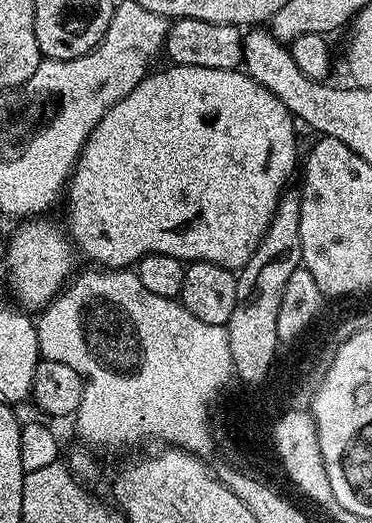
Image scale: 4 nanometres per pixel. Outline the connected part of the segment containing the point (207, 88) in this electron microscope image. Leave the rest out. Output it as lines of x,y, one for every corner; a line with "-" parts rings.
171,65
166,67
160,73
156,71
148,72
141,83
137,83
137,87
133,87
133,91
129,91
129,95
125,95
125,99
121,99
113,107
109,107
109,111
104,117
95,124
95,129
89,135
89,139
85,143
85,147
79,152
79,158
75,164
75,170
71,172
71,180
67,182
65,190
65,202
67,201
67,233
71,236
71,241
75,244
75,249
81,256
87,260
87,263
94,263
99,267
106,267
108,270
125,269
134,266
145,255
173,255
177,259
181,259
184,263
193,261
208,261
209,263
217,263
221,267
238,271
245,267
245,263
249,263
249,259
253,255
253,251
257,251
257,247
261,243
261,239
265,235
265,231
269,227
269,223
273,219
273,211
277,207
279,198
283,196
288,188
287,180
291,177
291,172
296,172
297,161
295,165
295,125
291,113
285,107
285,103
281,103
281,99
277,99
277,95
273,95
273,91
269,91
261,83
257,83
245,71
239,69
230,69
229,71
213,71
209,67
185,67
184,65

